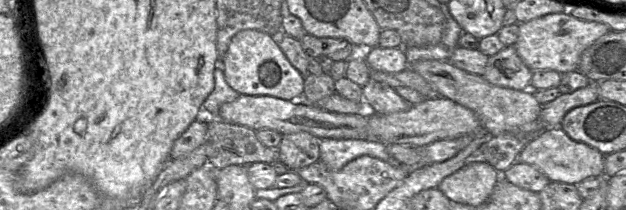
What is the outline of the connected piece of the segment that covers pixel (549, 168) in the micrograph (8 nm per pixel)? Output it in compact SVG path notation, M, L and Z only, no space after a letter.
M561 127L542 131L522 149L517 161L537 168L550 182L577 185L587 178L604 177L604 155L585 143L571 139Z

